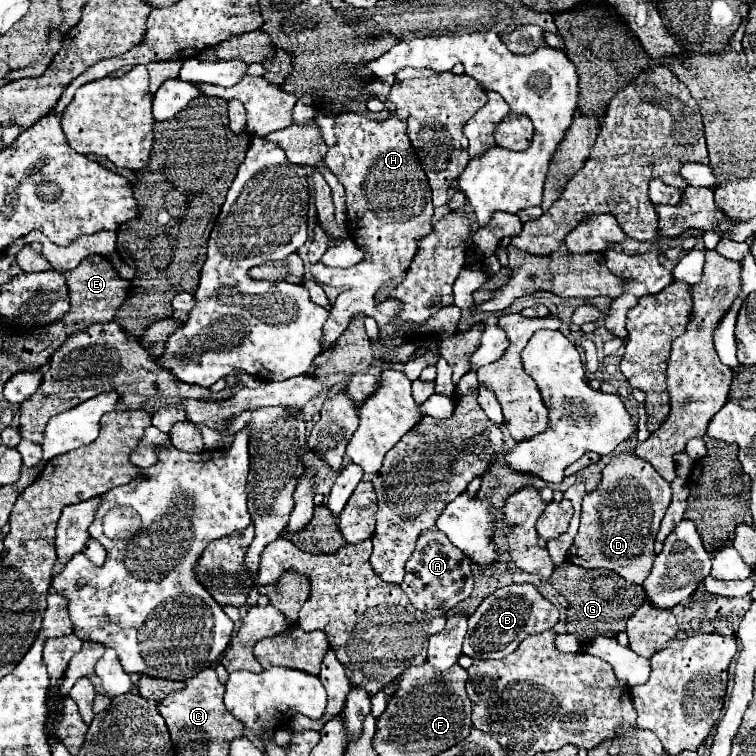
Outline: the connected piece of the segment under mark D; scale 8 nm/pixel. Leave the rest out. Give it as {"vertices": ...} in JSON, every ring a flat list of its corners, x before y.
{"vertices":[[618,454,614,456,608,466,602,470,602,480,596,490,588,492,582,502,582,520,580,520,580,530,578,536,572,544,572,548,566,552,566,560,570,564,582,566,582,568,608,568,622,578,642,584,646,576,652,570,654,562,654,540,660,528,660,522,664,518,666,508,670,506,672,500,672,490,670,484,652,470,652,464,640,460,634,454]]}

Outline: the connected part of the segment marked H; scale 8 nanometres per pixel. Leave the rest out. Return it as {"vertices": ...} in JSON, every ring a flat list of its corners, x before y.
{"vertices":[[340,114,334,126,338,144,328,150,324,164,336,174,346,190,348,226,354,226,354,240,364,246,366,258,356,264,352,288,342,292,332,304,324,324,322,350,332,348,356,314,370,314,376,306,374,294,386,282,400,278,412,260,404,256,416,254,416,238,432,230,432,194,428,178,406,138,406,122,390,114,386,120,368,120,360,114]]}

